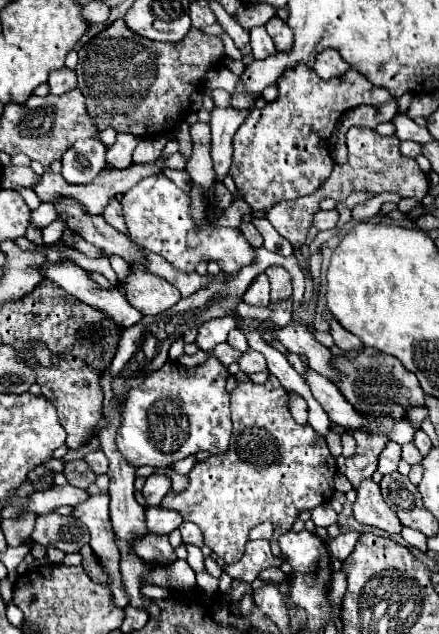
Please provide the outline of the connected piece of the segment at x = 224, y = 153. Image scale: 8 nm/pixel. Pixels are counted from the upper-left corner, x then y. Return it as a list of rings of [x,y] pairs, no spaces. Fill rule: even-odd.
[[[233,106],[227,108],[213,108],[211,110],[211,158],[215,166],[217,180],[223,180],[223,176],[229,172],[231,158],[233,158],[233,134],[239,130],[239,126],[247,120],[247,114],[251,110],[237,110]]]

